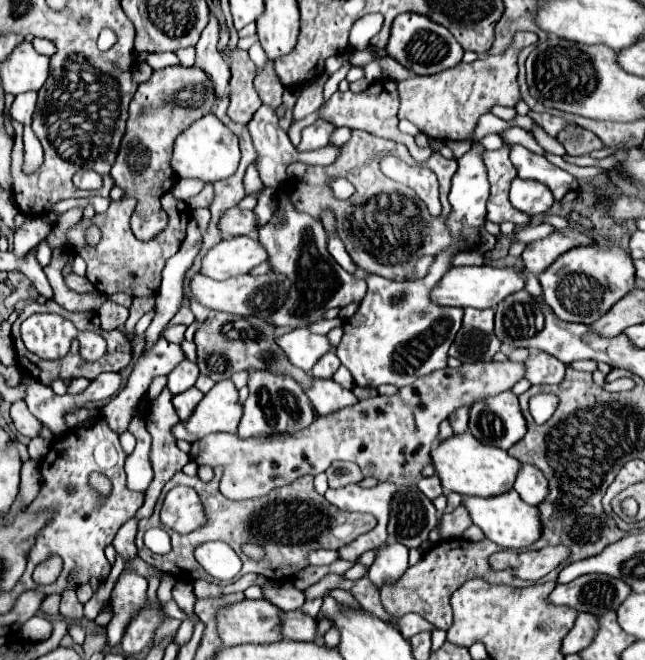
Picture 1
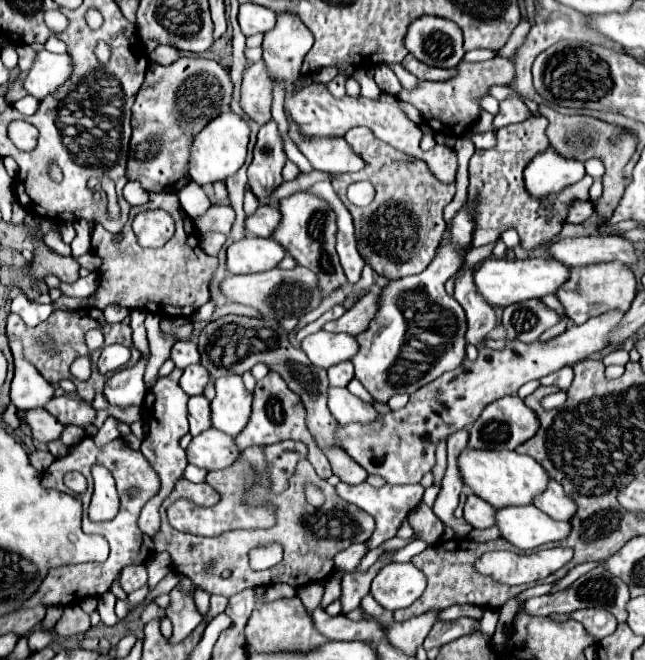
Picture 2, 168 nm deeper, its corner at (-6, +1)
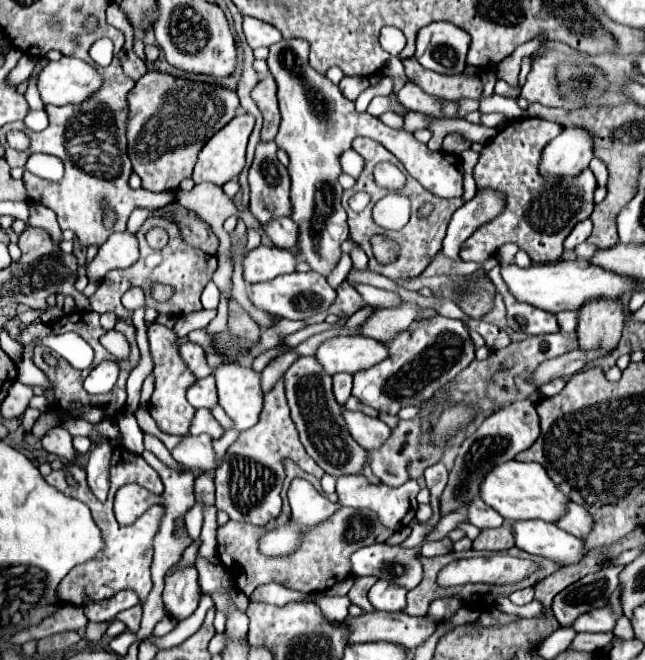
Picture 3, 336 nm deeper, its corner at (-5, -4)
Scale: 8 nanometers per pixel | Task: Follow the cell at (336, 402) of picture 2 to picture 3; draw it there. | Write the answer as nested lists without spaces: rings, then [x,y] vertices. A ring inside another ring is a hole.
[[[343,407],[343,419],[345,419],[349,435],[363,449],[383,445],[383,441],[391,433],[391,429],[383,421],[379,421],[377,417],[369,417],[369,415],[361,413],[361,411],[349,411],[347,407]]]

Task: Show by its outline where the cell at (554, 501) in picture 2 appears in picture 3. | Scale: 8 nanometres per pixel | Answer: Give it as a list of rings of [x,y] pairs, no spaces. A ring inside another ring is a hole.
[[[567,503],[567,511],[557,521],[557,527],[575,537],[583,537],[583,535],[587,535],[587,531],[591,531],[591,515],[581,505]]]

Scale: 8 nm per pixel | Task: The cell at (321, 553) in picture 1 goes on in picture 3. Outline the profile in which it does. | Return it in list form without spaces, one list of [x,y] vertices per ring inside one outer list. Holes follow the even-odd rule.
[[[375,543],[363,549],[357,549],[351,555],[351,575],[363,577],[373,575],[377,579],[395,579],[403,587],[413,589],[419,585],[423,569],[419,567],[415,549],[389,547],[385,543]]]

